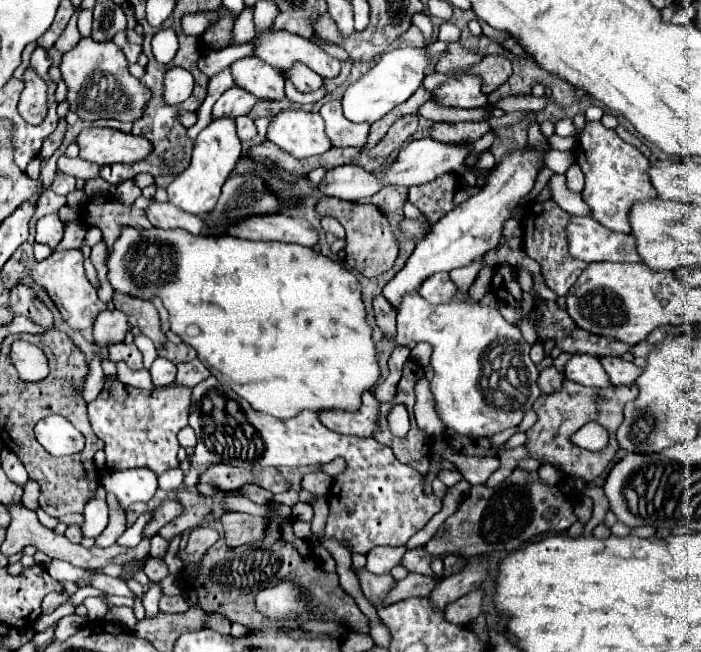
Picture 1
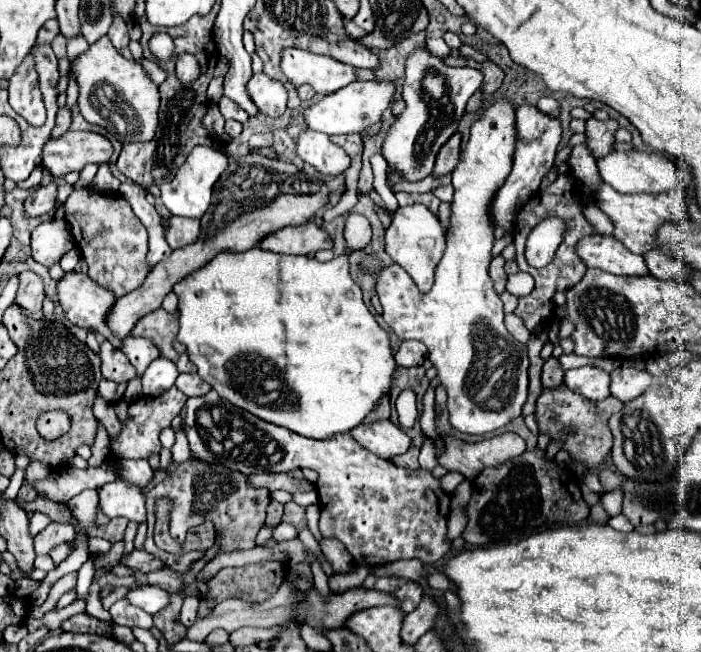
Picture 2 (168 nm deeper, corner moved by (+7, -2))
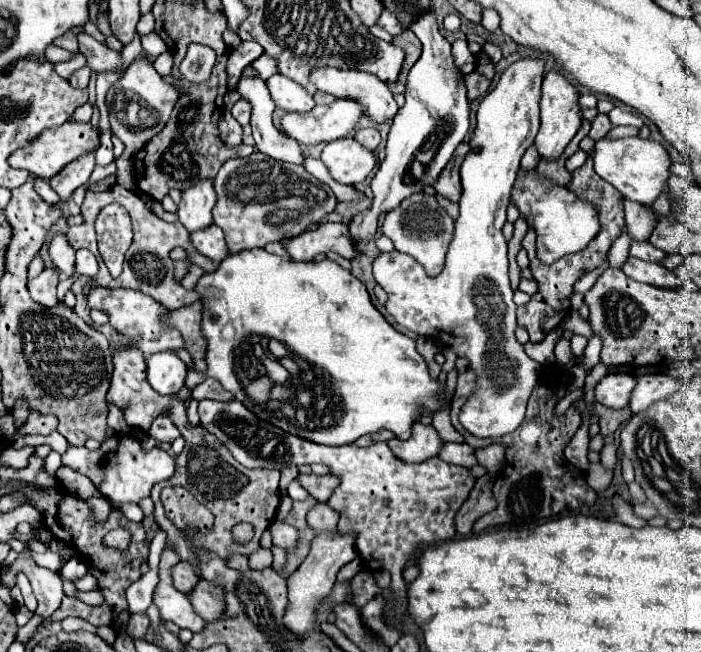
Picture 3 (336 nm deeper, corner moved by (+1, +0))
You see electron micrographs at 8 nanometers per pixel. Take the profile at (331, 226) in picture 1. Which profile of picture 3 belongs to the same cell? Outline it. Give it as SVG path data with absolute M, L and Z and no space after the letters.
M359 129L359 131L353 135L353 139L359 141L359 143L361 143L363 147L367 147L369 151L373 151L373 149L379 145L379 141L381 141L377 129Z

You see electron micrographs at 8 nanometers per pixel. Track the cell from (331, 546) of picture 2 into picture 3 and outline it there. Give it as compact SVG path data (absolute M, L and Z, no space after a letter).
M317 503L307 515L307 523L315 533L337 531L337 521L339 521L339 515L327 503Z

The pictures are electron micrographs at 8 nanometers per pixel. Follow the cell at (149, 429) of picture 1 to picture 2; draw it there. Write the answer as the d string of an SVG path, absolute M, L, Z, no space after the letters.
M171 387L169 391L165 391L159 397L143 397L139 399L139 411L129 411L129 421L123 427L121 435L111 443L111 451L117 459L147 459L151 453L159 453L161 451L161 443L159 443L159 433L165 427L171 427L171 421L175 415L181 413L183 405L187 401L187 395L181 393L177 387Z

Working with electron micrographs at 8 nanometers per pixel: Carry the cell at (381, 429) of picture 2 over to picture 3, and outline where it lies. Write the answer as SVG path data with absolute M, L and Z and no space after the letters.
M415 423L411 427L411 437L409 439L387 441L393 455L401 461L407 461L407 463L421 463L429 457L435 457L439 453L441 443L443 441L439 439L437 431L431 425L427 427L427 425L421 425L421 423Z

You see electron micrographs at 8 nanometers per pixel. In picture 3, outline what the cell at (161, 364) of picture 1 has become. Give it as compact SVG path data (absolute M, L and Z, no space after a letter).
M173 351L147 357L147 379L159 395L173 395L185 385L187 365Z

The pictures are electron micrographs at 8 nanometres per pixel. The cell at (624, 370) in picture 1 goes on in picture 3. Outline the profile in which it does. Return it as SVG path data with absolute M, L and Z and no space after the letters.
M647 373L647 375L639 375L637 377L637 385L631 391L631 399L629 399L629 407L633 413L643 411L645 407L649 407L651 403L655 403L657 399L665 399L667 395L671 395L673 391L677 391L677 387L681 387L679 379L673 379L665 373Z

